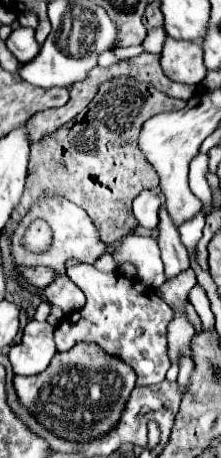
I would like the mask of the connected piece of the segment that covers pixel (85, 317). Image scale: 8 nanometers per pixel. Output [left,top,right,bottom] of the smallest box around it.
[55,263,173,385]

